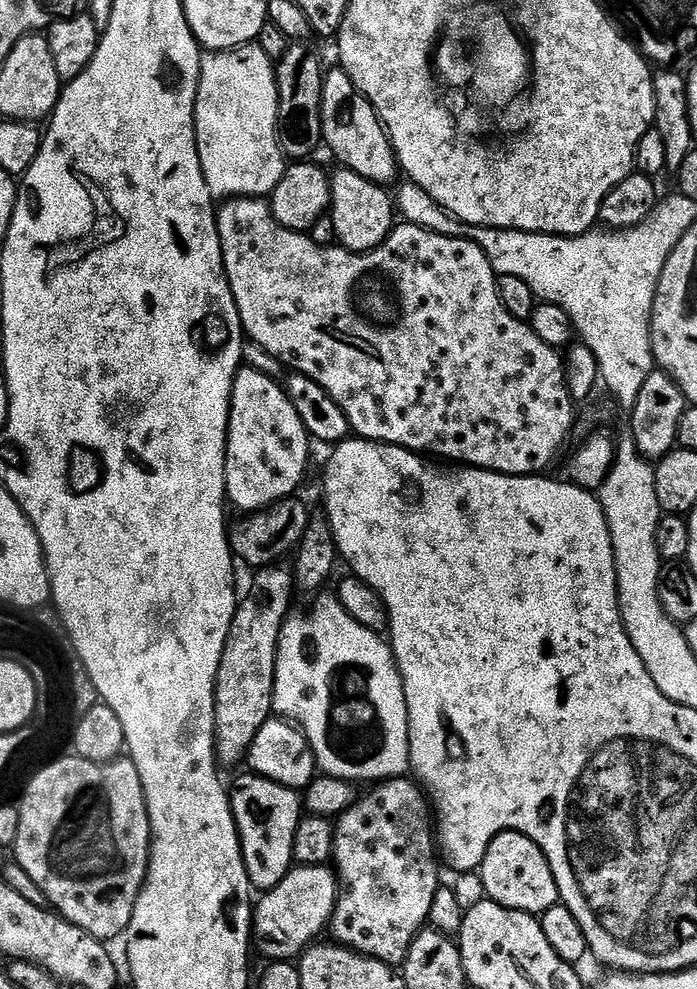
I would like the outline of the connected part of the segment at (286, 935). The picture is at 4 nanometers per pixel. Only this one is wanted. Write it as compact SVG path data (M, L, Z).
M301 863L293 867L274 887L267 889L264 896L256 904L256 924L254 920L254 932L264 940L277 944L280 948L296 948L300 944L300 936L310 940L320 932L320 927L325 927L326 917L334 904L334 886L337 887L338 876L331 867L317 866L314 864Z

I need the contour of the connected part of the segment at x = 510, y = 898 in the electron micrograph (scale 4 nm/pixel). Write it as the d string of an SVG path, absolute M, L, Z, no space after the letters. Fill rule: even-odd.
M499 832L486 850L478 875L488 891L485 892L487 899L503 904L505 908L543 914L560 900L560 891L544 852L525 832Z

